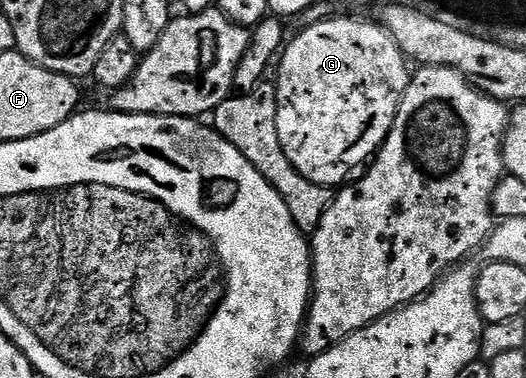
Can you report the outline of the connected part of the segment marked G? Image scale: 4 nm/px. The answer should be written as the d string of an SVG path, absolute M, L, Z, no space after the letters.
M331 17L311 27L303 26L301 28L302 32L300 32L295 39L293 36L293 38L285 44L284 50L280 55L279 81L276 86L278 93L276 129L280 133L280 145L284 149L288 161L292 161L292 165L304 177L308 177L308 181L312 181L316 185L324 185L331 189L345 184L347 180L349 180L346 178L348 178L365 159L366 162L373 160L374 156L378 154L379 147L381 147L384 140L388 137L388 133L396 121L398 110L400 109L400 101L404 97L406 86L408 86L412 78L411 68L406 68L406 66L408 66L408 60L406 56L402 54L400 45L396 45L396 41L386 32L386 28L382 26L381 22L374 21L374 23L369 23L366 19L338 18L339 17Z

